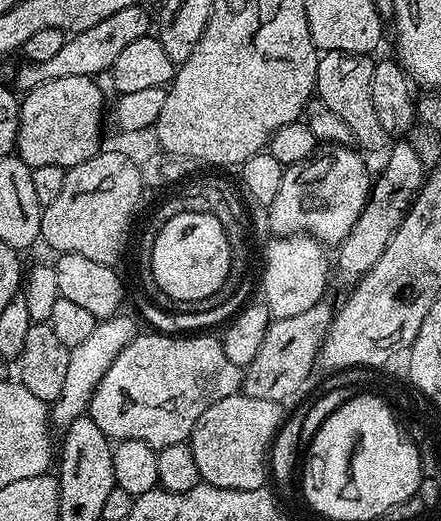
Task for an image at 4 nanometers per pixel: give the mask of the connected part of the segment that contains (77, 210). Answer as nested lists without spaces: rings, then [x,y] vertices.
[[[100,150],[93,158],[66,169],[61,194],[57,194],[57,198],[53,198],[53,202],[46,204],[43,210],[39,231],[42,243],[47,243],[55,254],[79,254],[90,261],[118,265],[123,243],[127,240],[127,227],[131,224],[131,215],[139,204],[139,195],[142,192],[145,192],[145,187],[138,163],[135,160],[131,161],[123,152]]]

